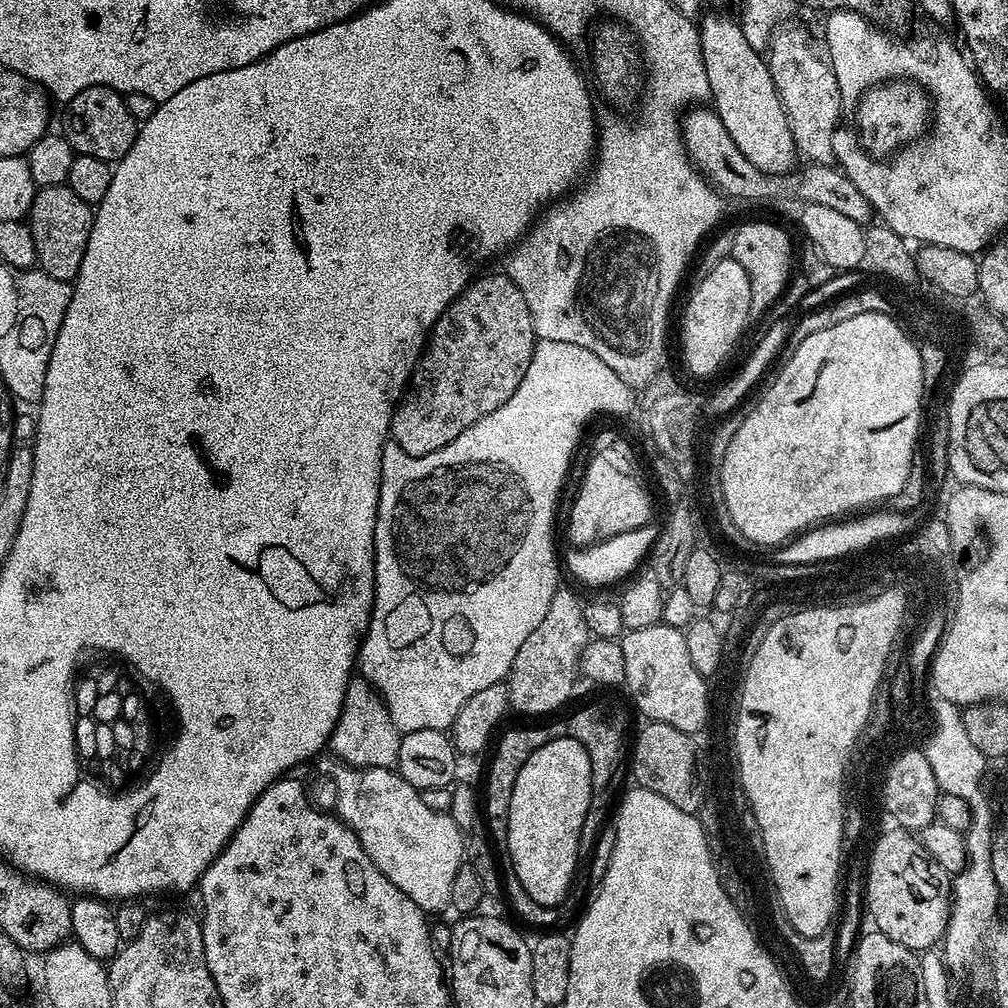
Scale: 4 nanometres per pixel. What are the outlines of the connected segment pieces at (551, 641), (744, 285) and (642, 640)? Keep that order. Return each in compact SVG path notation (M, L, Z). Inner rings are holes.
M565 586L557 587L554 598L550 598L550 610L546 610L546 618L538 622L534 634L522 642L518 654L514 654L512 668L508 671L508 703L511 711L525 712L528 716L540 716L543 712L552 712L560 708L572 696L572 687L576 684L576 676L580 672L580 656L588 645L589 634L586 630L584 604L570 589Z
M731 258L718 262L709 273L699 277L700 285L692 292L688 305L684 308L684 321L680 324L680 348L684 351L684 364L696 376L708 376L720 368L720 363L732 352L732 347L740 340L748 320L752 316L750 310L750 278L746 278L746 270L738 266Z
M663 622L654 626L645 626L643 630L625 631L619 637L622 646L622 658L626 658L624 684L636 703L636 708L648 722L662 724L662 718L670 726L678 727L680 720L680 670L676 666L686 666L694 670L690 662L690 653L686 650L686 638L683 631Z

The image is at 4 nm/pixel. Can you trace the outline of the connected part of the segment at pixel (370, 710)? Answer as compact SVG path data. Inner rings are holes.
M354 676L348 681L346 696L339 720L332 731L330 750L340 762L354 768L389 768L395 767L400 749L401 733L390 718L388 707L371 684L363 677Z

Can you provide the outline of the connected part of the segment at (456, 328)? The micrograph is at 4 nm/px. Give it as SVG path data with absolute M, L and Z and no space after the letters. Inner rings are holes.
M500 274L500 276L477 275L471 284L464 287L462 294L458 298L454 298L454 302L450 302L450 306L440 315L438 322L432 327L424 351L420 353L420 361L416 363L412 377L408 379L408 386L404 390L404 395L400 397L400 403L396 405L396 410L392 413L391 439L398 446L402 446L402 450L406 450L406 454L411 456L434 454L440 448L454 442L454 438L458 438L458 434L462 434L462 430L470 427L475 420L481 420L486 414L498 410L498 406L506 403L510 394L514 394L514 390L518 390L518 386L530 366L530 358L536 349L537 339L534 322L530 318L530 306L526 306L526 298L522 298L522 290L518 290L518 286L514 286L511 278L506 274Z

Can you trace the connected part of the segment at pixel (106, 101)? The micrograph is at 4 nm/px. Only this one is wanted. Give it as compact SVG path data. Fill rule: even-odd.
M90 86L64 105L64 117L61 118L62 135L70 142L77 156L89 156L99 160L115 162L121 160L134 146L138 131L138 121L130 114L128 101L121 93L110 86Z

